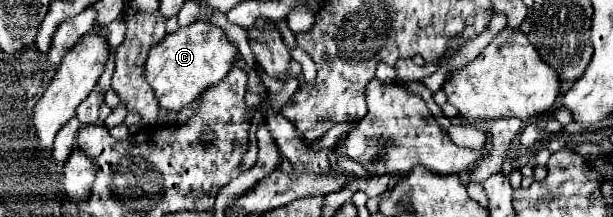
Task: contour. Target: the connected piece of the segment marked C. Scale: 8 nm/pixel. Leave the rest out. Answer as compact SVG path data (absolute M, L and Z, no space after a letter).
M195 21L187 27L179 27L171 35L165 35L161 43L151 47L145 65L145 79L155 89L161 107L167 111L179 111L193 103L203 89L219 83L229 73L237 57L237 47L227 39L221 27L207 21Z

